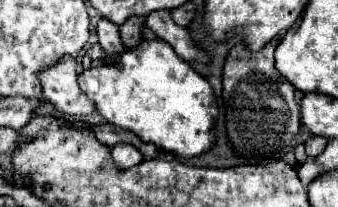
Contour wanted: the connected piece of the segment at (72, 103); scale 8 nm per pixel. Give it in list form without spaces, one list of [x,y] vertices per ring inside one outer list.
[[[66,58],[60,60],[56,66],[40,72],[42,90],[48,102],[52,102],[62,114],[78,116],[78,114],[92,114],[94,102],[82,94],[76,76],[76,60]]]

